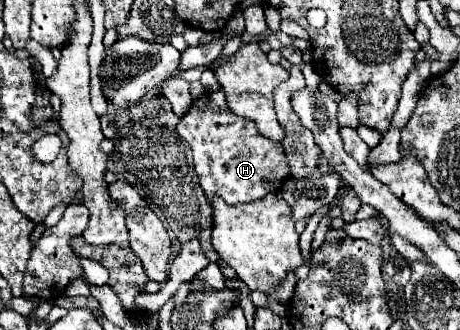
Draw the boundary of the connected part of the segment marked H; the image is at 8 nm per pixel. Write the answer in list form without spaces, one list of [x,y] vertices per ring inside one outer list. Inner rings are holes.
[[[223,90],[205,92],[197,98],[191,110],[179,120],[177,134],[193,150],[193,168],[209,202],[213,196],[223,198],[231,206],[253,202],[265,194],[279,192],[283,180],[291,176],[281,142],[261,136],[251,120],[233,114]]]

